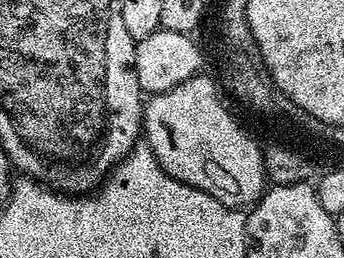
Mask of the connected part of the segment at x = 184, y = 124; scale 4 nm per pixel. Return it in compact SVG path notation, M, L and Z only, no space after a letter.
M205 75L192 76L187 82L166 92L150 95L144 101L143 140L155 154L161 169L171 174L173 179L211 194L211 198L223 202L228 208L245 210L256 204L265 193L265 154L262 145L257 145L249 137L248 130L229 113L228 106L221 101L218 81L213 76L211 78Z

